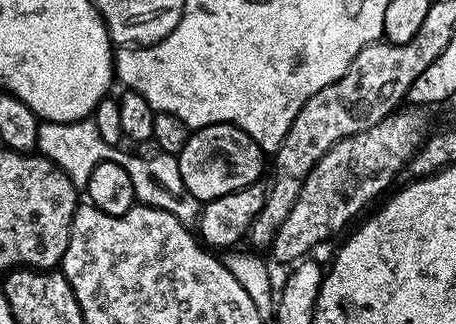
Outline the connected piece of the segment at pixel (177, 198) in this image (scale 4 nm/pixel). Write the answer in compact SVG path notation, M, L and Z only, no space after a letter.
M93 119L77 120L74 123L43 121L38 128L37 151L60 166L64 170L64 174L68 174L74 187L79 190L85 189L88 178L92 178L92 170L100 162L116 161L117 164L124 166L124 170L128 170L128 178L132 178L134 198L139 205L164 210L187 226L193 225L198 219L200 202L192 194L192 190L188 190L188 186L184 186L184 178L180 178L178 173L178 161L173 155L150 156L145 160L142 156L118 152L122 150L116 149L100 137L100 132Z

